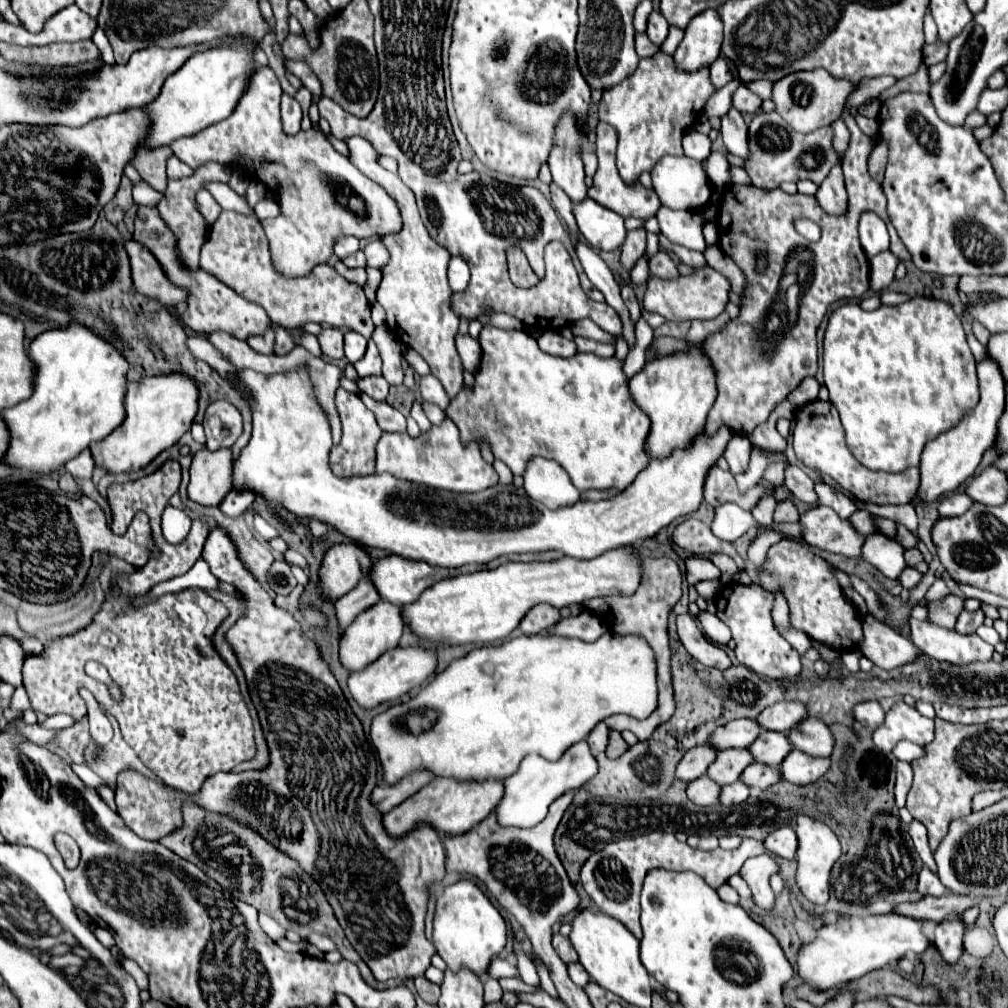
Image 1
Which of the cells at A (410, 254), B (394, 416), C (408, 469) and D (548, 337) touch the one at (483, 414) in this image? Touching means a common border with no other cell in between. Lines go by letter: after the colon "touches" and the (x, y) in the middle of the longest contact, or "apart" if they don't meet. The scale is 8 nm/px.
A: touches (457, 394)
B: apart
C: touches (459, 433)
D: touches (550, 353)

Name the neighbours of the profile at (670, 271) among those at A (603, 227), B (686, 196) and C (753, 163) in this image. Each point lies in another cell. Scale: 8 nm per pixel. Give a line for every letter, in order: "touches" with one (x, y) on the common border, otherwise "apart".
A: apart
B: apart
C: apart

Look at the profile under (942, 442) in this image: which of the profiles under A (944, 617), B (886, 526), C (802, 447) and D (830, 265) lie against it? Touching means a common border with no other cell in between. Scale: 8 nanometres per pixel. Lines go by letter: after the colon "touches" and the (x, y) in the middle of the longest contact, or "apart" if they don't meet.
A: apart
B: apart
C: touches (919, 483)
D: apart

